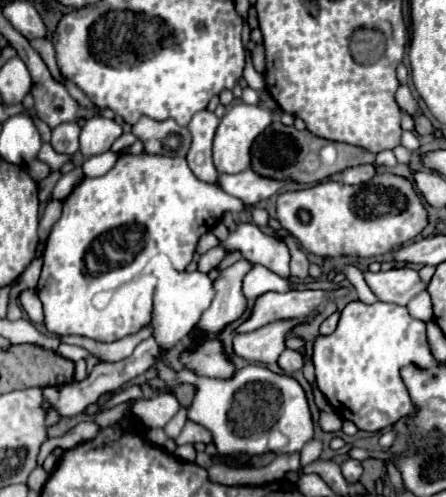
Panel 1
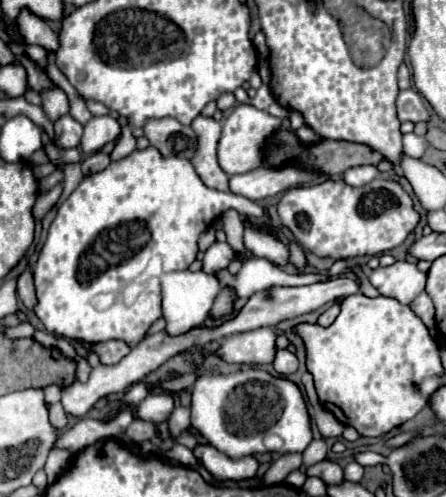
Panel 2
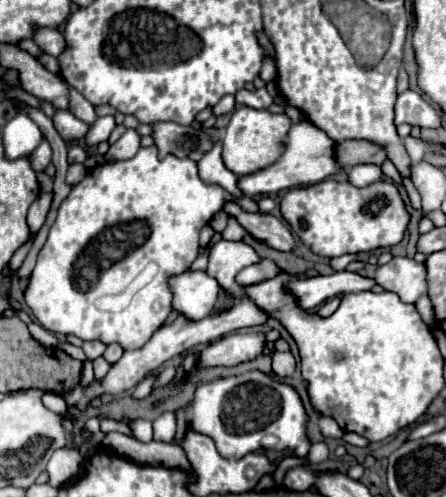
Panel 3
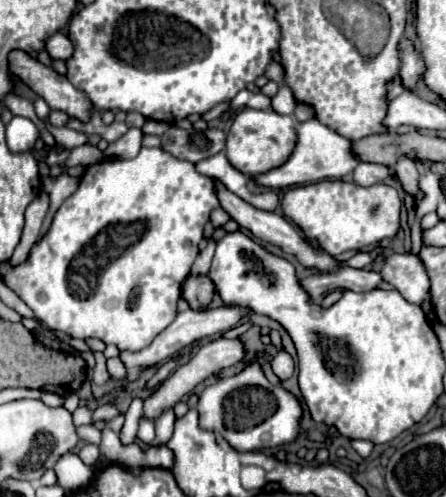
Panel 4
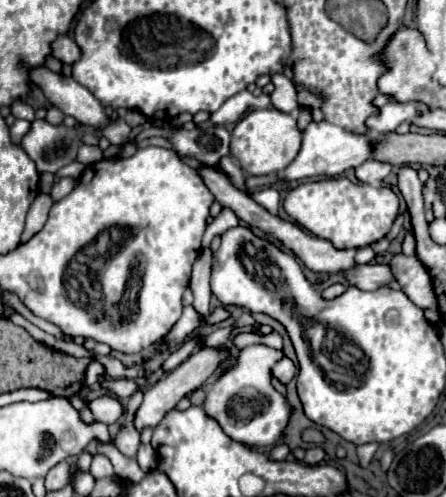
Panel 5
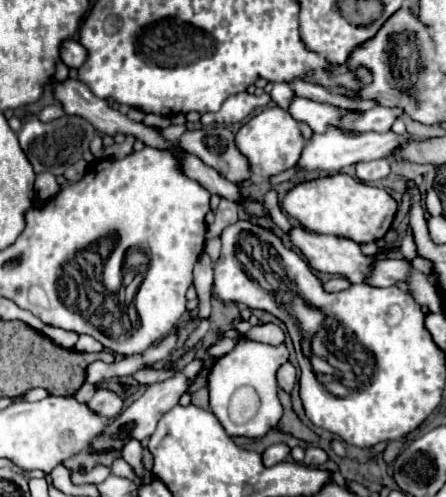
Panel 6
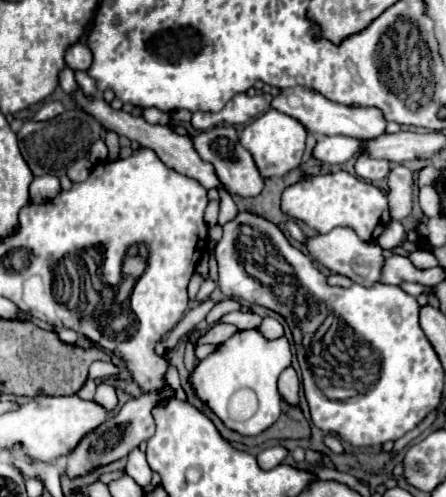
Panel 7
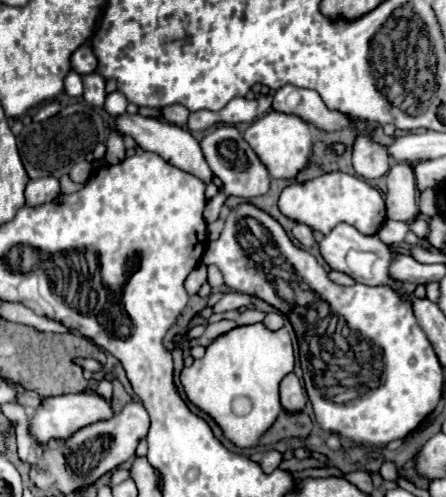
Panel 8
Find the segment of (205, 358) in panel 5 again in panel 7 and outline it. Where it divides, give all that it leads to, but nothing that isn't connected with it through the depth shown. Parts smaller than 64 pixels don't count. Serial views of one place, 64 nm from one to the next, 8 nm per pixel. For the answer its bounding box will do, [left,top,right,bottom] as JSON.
[68,386,174,476]

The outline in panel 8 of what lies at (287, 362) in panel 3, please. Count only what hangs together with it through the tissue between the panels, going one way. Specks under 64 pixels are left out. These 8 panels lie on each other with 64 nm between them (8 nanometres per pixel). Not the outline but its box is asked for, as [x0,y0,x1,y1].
[280,372,306,412]

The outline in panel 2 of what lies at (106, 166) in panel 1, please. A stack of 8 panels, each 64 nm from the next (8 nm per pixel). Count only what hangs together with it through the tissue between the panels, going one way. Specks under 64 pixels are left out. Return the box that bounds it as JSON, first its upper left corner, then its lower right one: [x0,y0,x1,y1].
[82,152,112,176]

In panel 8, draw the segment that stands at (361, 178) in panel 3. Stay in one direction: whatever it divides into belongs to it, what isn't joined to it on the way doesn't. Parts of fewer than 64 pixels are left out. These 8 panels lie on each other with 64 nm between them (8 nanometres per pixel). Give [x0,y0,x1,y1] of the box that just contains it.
[352,134,390,180]

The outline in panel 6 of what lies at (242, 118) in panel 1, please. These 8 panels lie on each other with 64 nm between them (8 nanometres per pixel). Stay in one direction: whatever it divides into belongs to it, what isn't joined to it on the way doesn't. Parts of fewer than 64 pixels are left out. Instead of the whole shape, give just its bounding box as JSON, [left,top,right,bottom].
[236,106,304,178]

